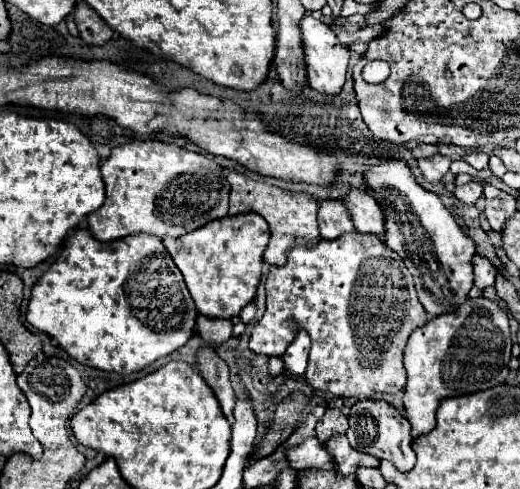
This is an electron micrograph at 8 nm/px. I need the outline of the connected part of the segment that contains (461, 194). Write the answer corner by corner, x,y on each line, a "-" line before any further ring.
468,182
464,186
456,186
454,188
454,196
466,204
476,204
482,196
482,186
476,182

